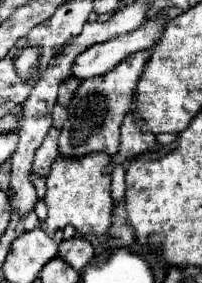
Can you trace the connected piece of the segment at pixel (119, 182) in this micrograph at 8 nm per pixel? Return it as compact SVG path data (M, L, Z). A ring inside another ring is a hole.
M115 166L111 178L113 178L113 200L115 200L115 204L119 204L125 196L125 168Z

